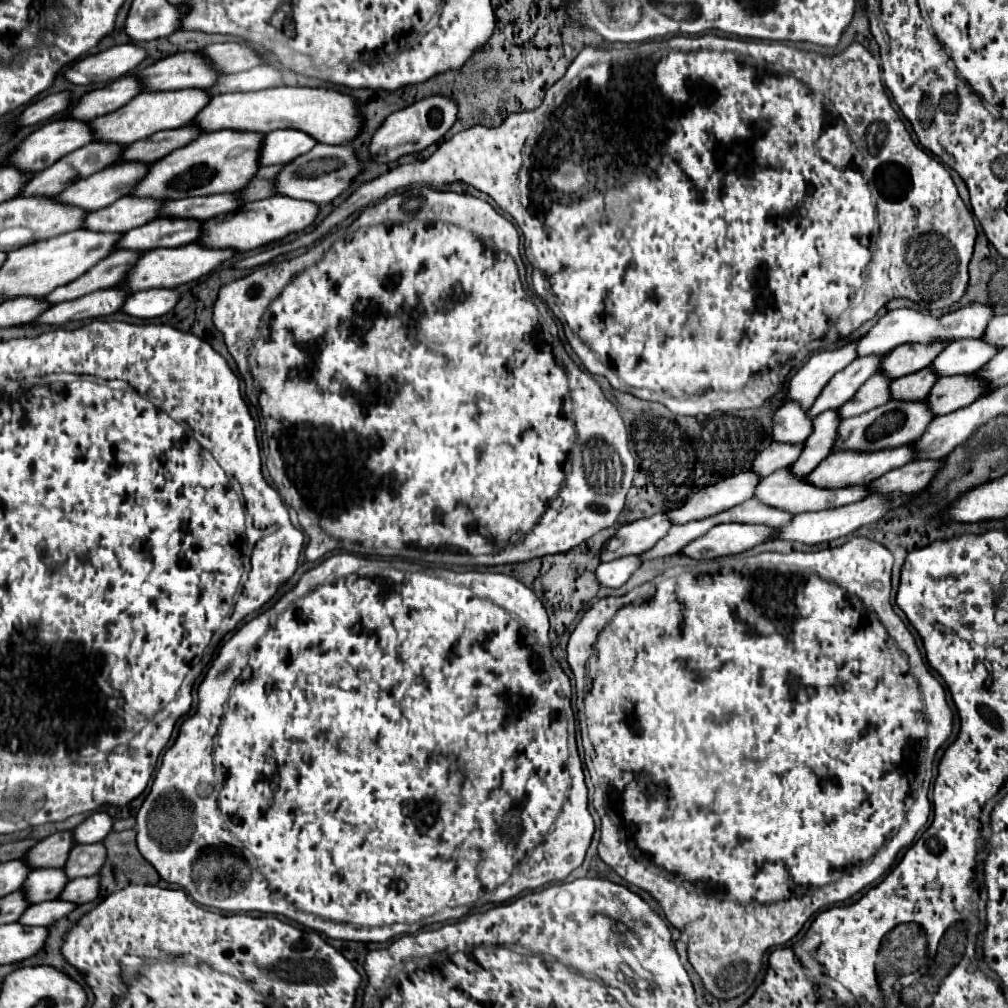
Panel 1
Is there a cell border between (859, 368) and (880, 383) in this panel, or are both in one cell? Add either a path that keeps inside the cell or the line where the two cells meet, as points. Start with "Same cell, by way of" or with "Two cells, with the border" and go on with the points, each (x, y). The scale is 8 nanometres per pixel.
Two cells, with the border (839, 410), (880, 369)

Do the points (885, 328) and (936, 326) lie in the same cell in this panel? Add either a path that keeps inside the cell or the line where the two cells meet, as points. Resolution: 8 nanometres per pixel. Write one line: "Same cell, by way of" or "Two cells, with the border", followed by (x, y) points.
Same cell, by way of (910, 326)

